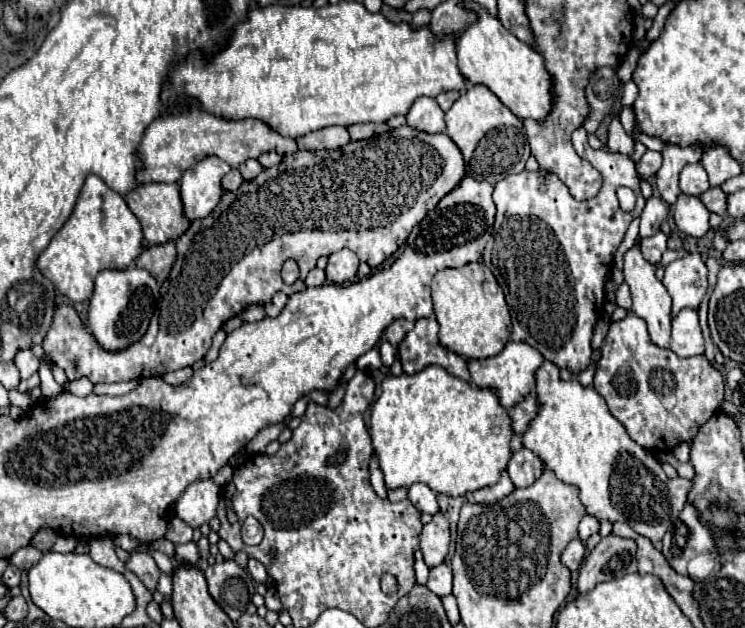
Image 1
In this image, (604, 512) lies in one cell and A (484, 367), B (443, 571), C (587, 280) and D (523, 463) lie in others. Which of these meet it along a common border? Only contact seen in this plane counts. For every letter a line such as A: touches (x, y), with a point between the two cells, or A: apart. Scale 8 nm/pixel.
A: touches (534, 376)
B: apart
C: touches (553, 362)
D: touches (535, 454)

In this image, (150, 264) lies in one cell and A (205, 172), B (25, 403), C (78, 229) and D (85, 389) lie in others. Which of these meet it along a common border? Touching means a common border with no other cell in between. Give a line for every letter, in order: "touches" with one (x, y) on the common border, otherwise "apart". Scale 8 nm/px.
A: apart
B: apart
C: touches (138, 256)
D: apart

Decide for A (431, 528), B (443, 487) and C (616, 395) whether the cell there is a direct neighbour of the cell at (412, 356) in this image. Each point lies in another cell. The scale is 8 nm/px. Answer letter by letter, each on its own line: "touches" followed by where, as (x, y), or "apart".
A: apart
B: touches (443, 368)
C: apart

